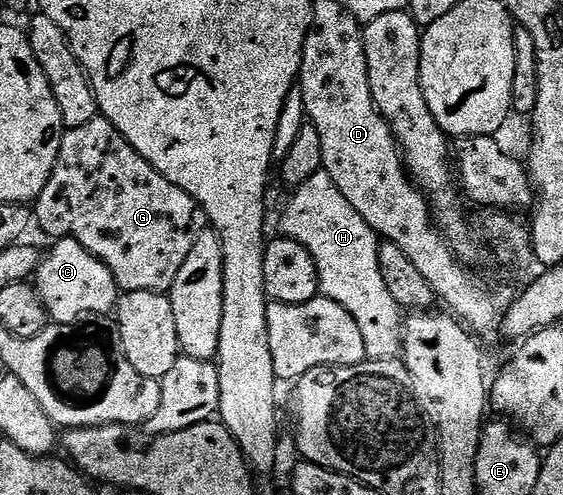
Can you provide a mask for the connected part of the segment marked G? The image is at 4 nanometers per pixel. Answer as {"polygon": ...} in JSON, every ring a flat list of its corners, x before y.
{"polygon":[[102,116,64,133,49,184,45,184,41,196,33,203,33,218,51,240,72,238,97,256,97,260,113,272,113,280,123,292,170,291,173,280,177,280,177,272,181,272,181,264,185,264,193,244,197,244,197,236,201,236,201,232,209,226,197,200,193,200,189,192,181,192,177,184,169,184,169,180,165,180,153,164,145,161,125,140,125,136,121,136,121,132,117,132,117,128,113,128,113,124]]}

